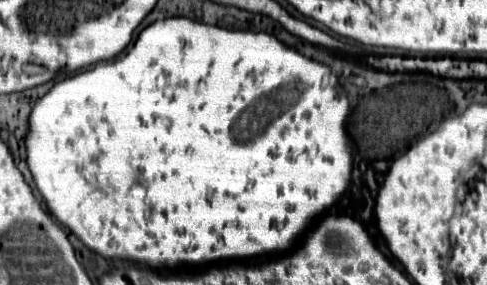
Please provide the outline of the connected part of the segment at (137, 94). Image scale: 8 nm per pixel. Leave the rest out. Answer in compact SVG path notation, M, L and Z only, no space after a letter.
M169 17L145 27L125 55L113 61L101 61L93 69L55 83L55 87L35 103L25 137L27 167L49 215L65 225L87 249L101 257L133 261L151 269L177 269L185 265L193 267L231 259L241 261L261 255L277 255L291 251L313 221L347 193L353 171L353 147L345 129L349 113L349 95L341 87L337 75L333 75L333 69L301 55L293 47L287 47L277 37L265 31L229 31L193 19Z

